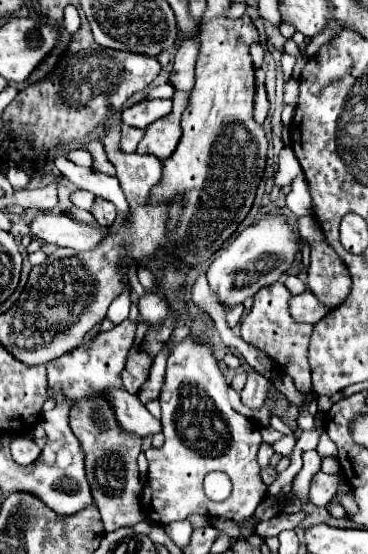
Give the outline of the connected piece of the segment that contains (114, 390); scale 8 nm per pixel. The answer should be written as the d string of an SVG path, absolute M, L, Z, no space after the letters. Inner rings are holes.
M124 320L122 324L112 328L110 332L98 332L98 334L86 338L74 350L48 362L46 364L48 390L50 390L50 394L60 392L64 398L70 398L72 402L80 402L80 400L88 400L88 398L104 398L110 402L110 406L116 414L118 426L124 432L148 436L148 434L160 432L162 424L122 384L122 370L126 366L126 358L128 358L128 352L132 348L132 342L134 342L134 332L136 332L136 322Z

